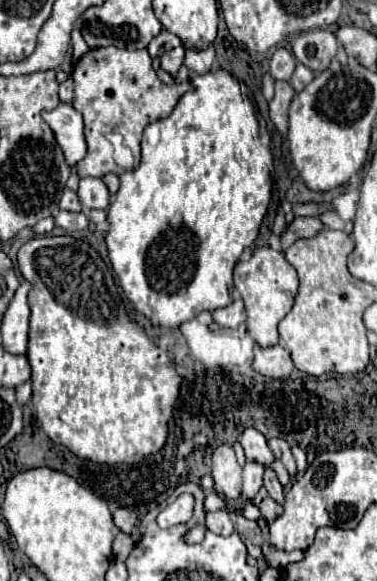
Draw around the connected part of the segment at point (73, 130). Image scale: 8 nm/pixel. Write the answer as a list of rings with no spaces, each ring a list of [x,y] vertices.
[[[59,104],[55,110],[43,112],[43,120],[53,130],[57,144],[61,146],[71,170],[75,170],[87,154],[87,144],[83,136],[83,116],[71,104]]]

